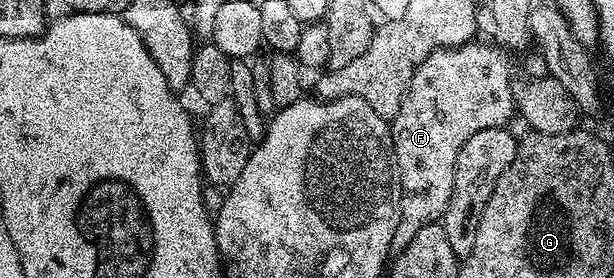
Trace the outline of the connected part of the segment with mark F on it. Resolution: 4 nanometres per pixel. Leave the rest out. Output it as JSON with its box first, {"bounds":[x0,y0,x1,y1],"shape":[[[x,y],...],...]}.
{"bounds":[390,41,516,252],"shape":[[[472,41],[460,47],[443,47],[425,57],[425,61],[421,61],[413,73],[413,81],[401,101],[401,109],[390,120],[403,190],[399,224],[391,242],[392,252],[403,251],[405,245],[413,241],[413,233],[425,229],[425,225],[442,220],[453,193],[453,173],[457,169],[457,153],[461,153],[461,145],[465,145],[473,133],[481,133],[481,129],[507,127],[511,114],[516,114],[516,88],[511,87],[511,59],[507,56],[510,54],[502,46],[479,42]]]}

